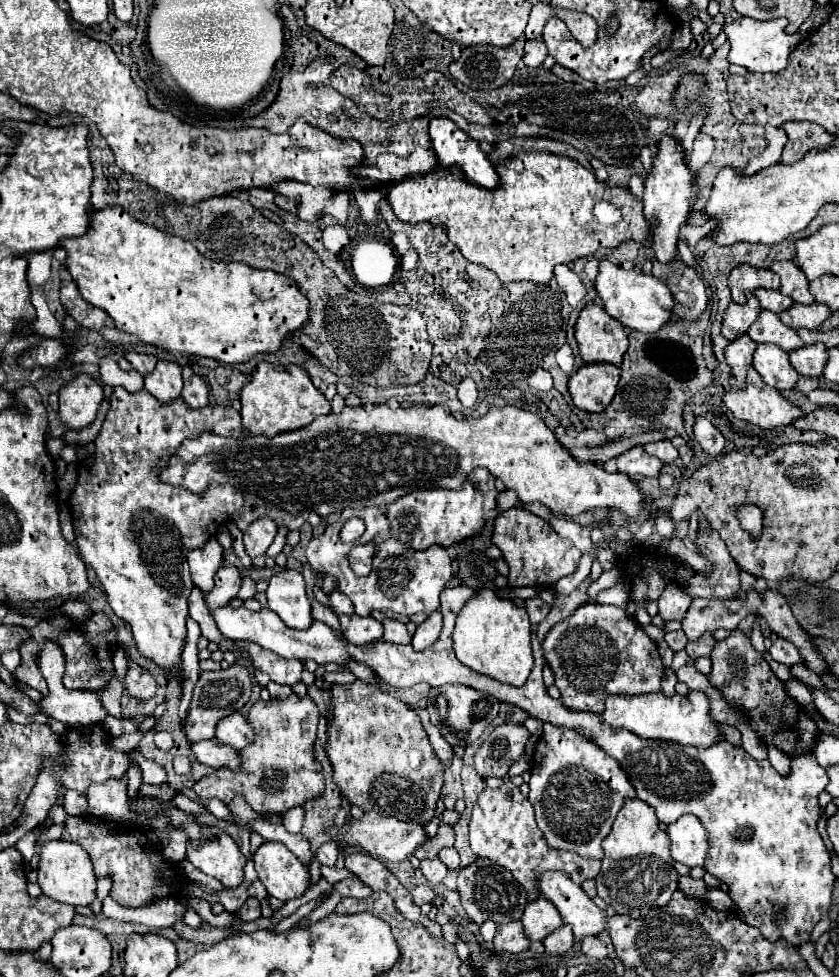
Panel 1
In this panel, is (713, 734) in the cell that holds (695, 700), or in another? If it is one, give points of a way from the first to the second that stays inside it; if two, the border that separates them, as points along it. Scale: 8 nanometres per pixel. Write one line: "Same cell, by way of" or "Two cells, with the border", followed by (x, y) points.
Same cell, by way of (700, 717)

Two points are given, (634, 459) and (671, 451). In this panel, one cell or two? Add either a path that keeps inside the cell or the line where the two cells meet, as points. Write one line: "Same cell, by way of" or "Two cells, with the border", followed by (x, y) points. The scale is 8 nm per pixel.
Two cells, with the border (643, 446), (648, 455), (657, 457), (665, 464)

